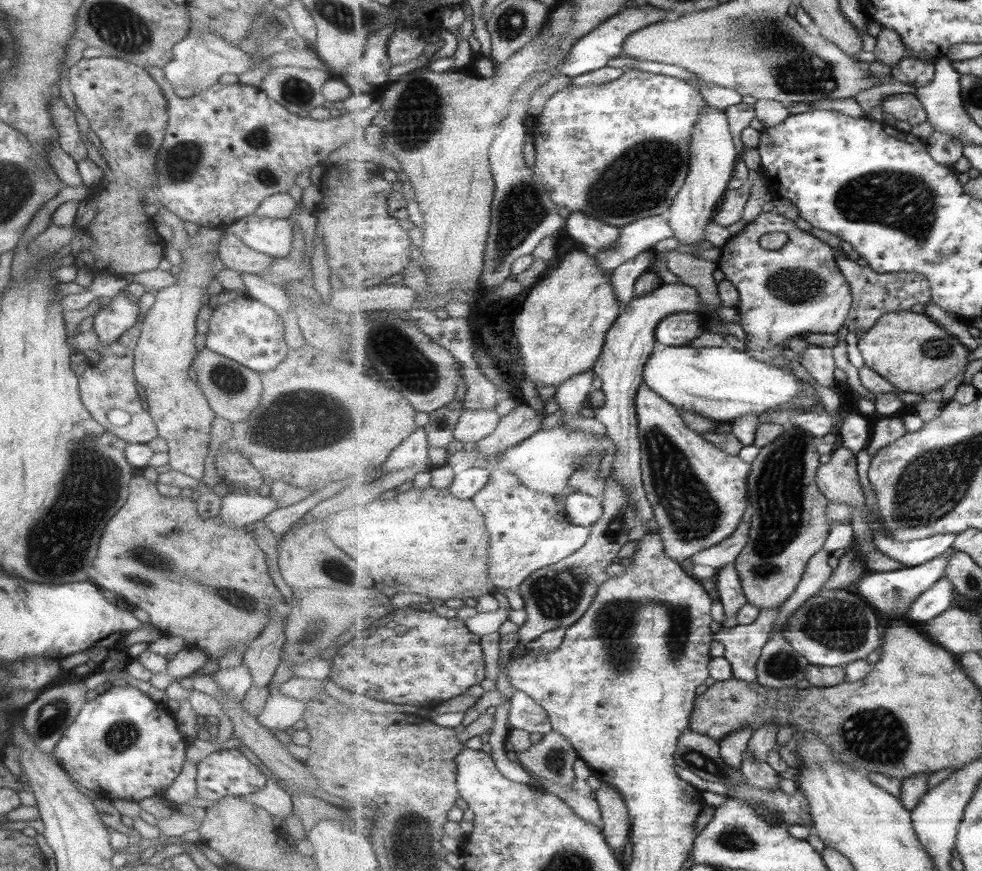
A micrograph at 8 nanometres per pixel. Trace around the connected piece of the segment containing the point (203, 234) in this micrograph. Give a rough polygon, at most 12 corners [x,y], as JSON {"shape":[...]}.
{"shape":[[222,227],[144,315],[132,371],[171,470],[203,478],[215,416],[187,370]]}

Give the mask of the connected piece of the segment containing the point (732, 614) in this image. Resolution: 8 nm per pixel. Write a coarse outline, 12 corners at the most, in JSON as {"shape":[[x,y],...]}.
{"shape":[[735,564],[715,577],[725,621],[721,627],[739,625],[737,615],[747,604]]}

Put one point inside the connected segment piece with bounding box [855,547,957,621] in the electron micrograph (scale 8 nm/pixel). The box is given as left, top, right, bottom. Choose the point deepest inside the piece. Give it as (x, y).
(890, 593)

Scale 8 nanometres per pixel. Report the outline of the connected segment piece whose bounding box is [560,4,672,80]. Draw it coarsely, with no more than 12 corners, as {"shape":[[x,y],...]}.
{"shape":[[649,4],[621,10],[571,47],[560,73],[589,74],[624,54],[634,32],[670,18]]}

